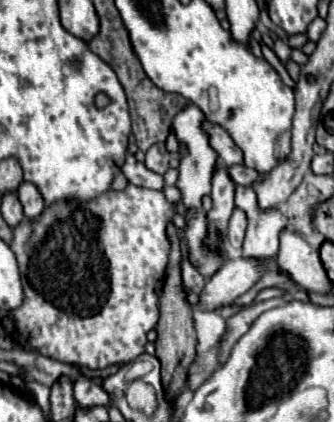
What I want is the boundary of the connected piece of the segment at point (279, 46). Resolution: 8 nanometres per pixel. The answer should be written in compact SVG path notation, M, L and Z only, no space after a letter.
M278 39L276 43L274 43L274 53L276 53L276 57L282 61L282 65L286 65L288 61L290 61L290 45L288 43L284 43L282 39Z

